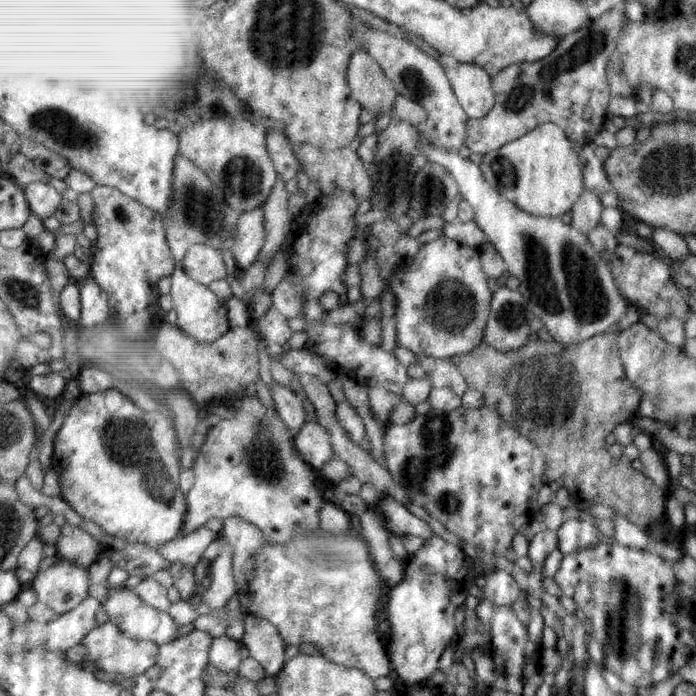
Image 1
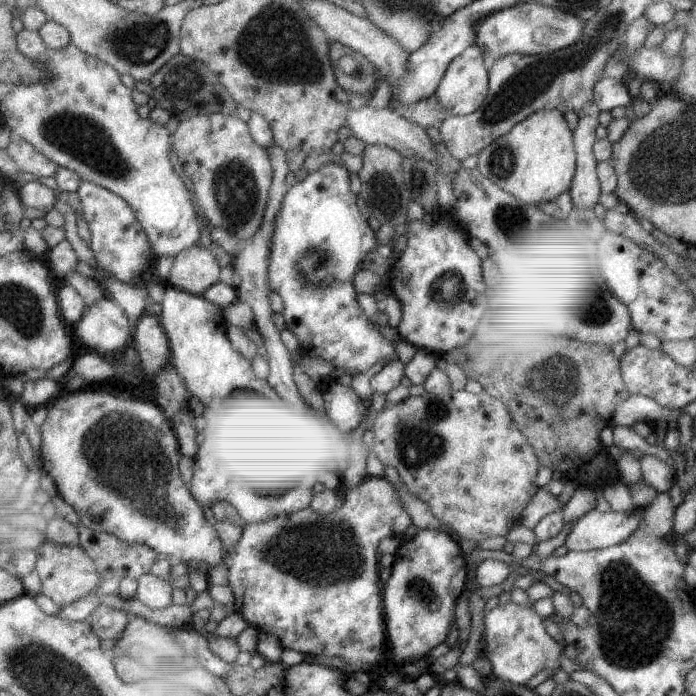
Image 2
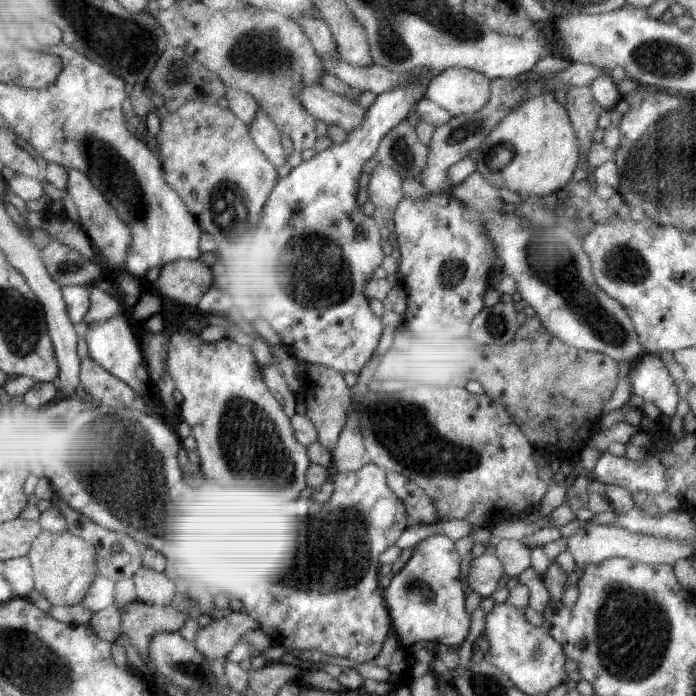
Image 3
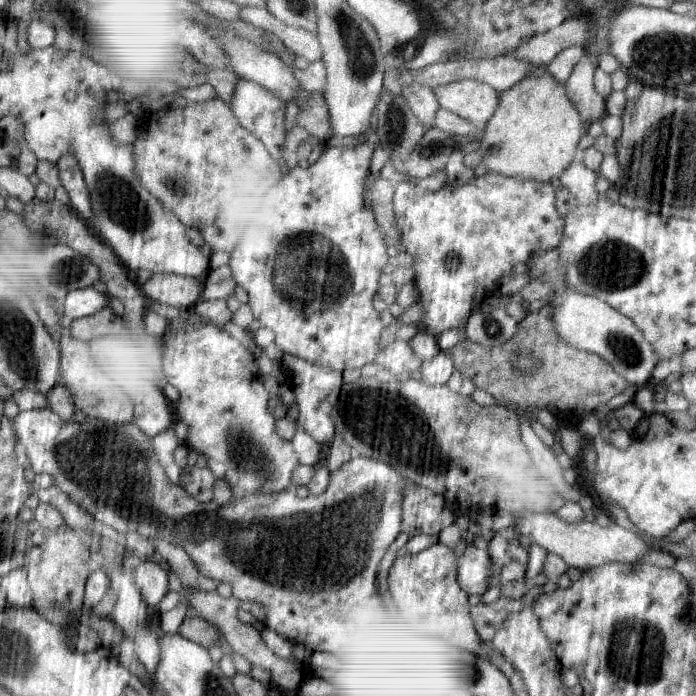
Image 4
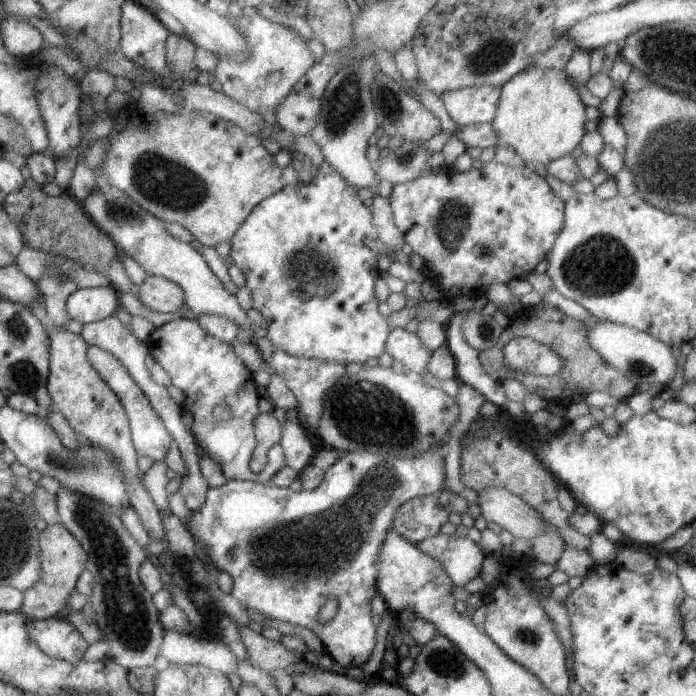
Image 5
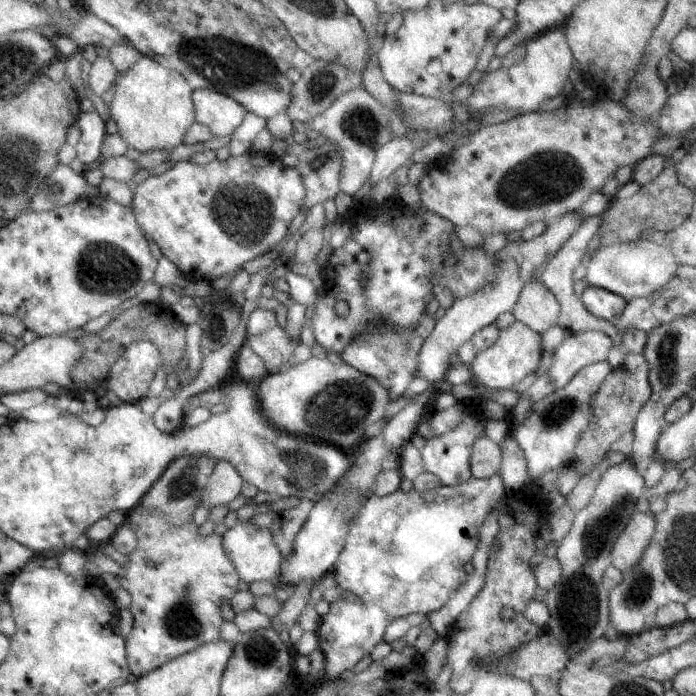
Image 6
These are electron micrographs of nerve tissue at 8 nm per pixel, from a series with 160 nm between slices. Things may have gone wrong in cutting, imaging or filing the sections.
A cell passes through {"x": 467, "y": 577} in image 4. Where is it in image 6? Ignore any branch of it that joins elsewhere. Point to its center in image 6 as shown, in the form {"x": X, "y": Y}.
{"x": 251, "y": 549}

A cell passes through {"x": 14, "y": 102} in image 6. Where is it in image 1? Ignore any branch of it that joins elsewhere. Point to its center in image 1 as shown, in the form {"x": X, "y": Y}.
{"x": 665, "y": 184}

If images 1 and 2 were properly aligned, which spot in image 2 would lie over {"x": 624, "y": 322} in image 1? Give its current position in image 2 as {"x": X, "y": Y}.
{"x": 622, "y": 321}

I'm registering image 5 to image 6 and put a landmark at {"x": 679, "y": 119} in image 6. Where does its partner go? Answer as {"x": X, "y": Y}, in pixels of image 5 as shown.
{"x": 16, "y": 119}

